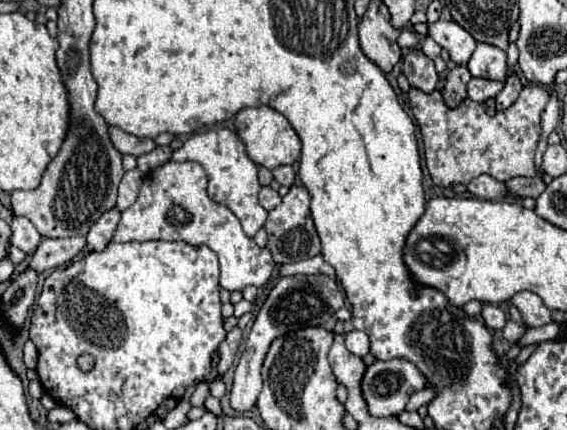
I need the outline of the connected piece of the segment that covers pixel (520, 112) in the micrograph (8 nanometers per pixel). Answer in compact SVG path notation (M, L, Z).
M526 85L514 105L490 117L484 111L484 105L470 99L464 99L456 109L448 109L440 91L422 93L410 89L410 107L420 125L424 159L434 185L452 187L456 183L470 183L484 173L502 183L512 177L536 177L534 153L540 135L540 113L548 103L548 97L544 87Z

